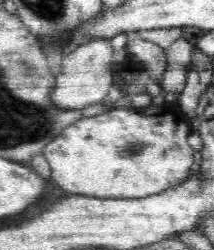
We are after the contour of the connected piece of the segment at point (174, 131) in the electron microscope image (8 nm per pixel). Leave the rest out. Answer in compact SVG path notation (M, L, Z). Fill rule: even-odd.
M149 105L134 108L134 111L146 119L146 125L120 127L112 125L113 108L106 113L93 117L82 116L62 133L50 141L43 151L51 168L51 179L54 179L68 193L86 193L100 199L144 199L174 188L189 177L194 165L194 151L187 137L194 131L191 126L178 127L178 119L188 119L180 108Z

